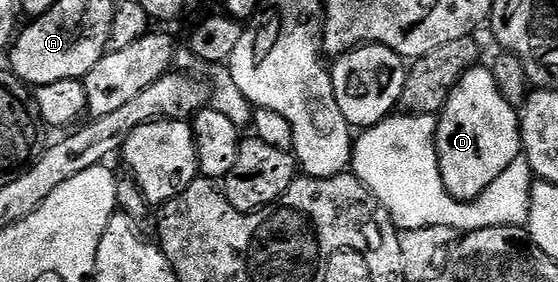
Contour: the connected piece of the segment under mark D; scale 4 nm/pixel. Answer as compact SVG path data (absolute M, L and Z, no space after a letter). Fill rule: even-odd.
M484 65L472 67L464 72L458 85L450 93L436 124L436 158L440 161L440 176L449 196L457 201L479 200L486 188L499 175L506 173L506 169L513 166L521 155L520 116L517 108L512 108L511 101L504 99L495 77L484 68Z

